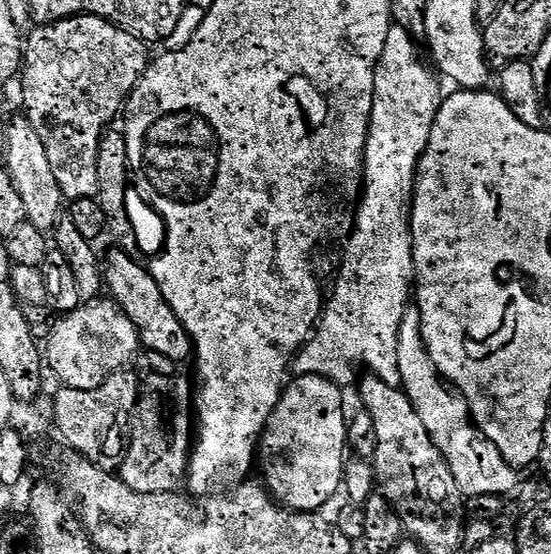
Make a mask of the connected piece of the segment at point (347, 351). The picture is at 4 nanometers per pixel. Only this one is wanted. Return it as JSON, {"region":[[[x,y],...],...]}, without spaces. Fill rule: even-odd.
{"region":[[[390,25],[373,77],[373,107],[369,112],[369,135],[365,141],[363,189],[356,207],[353,235],[341,258],[337,287],[330,298],[328,295],[309,341],[297,351],[291,363],[294,375],[314,374],[348,388],[357,366],[365,365],[369,369],[366,371],[383,380],[383,384],[401,385],[399,328],[410,305],[411,287],[415,282],[409,197],[417,163],[425,153],[433,121],[443,101],[442,83],[428,65],[425,67],[421,63],[413,40],[412,33]]]}

